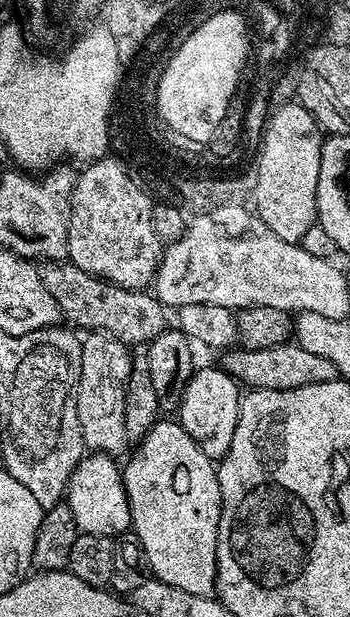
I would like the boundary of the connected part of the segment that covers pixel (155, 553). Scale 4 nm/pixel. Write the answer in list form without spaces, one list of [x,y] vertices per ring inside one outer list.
[[[160,420],[138,442],[131,462],[122,470],[123,485],[131,508],[131,526],[147,556],[150,576],[195,596],[211,597],[215,593],[215,552],[221,519],[219,474],[212,458],[206,457],[197,443],[174,420]]]

